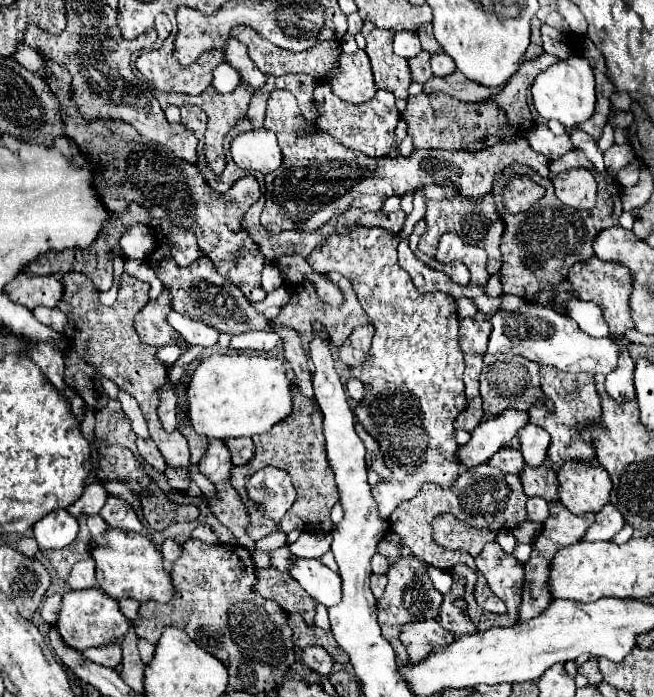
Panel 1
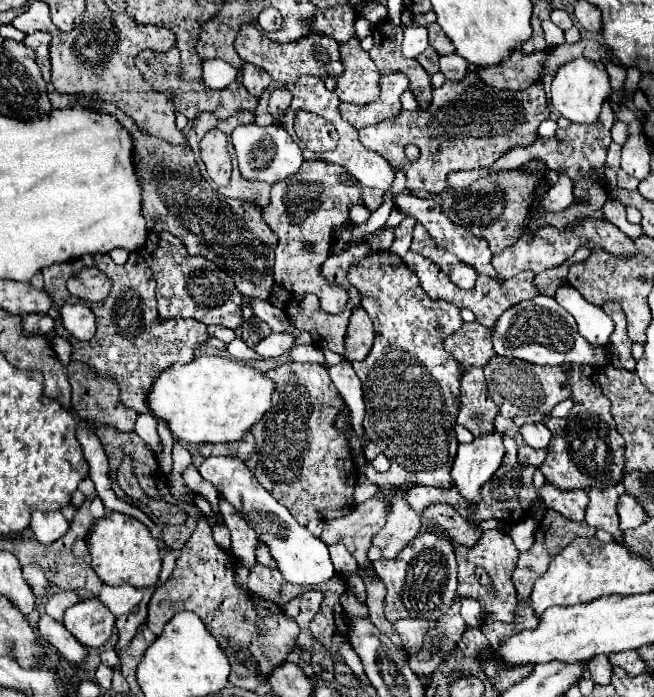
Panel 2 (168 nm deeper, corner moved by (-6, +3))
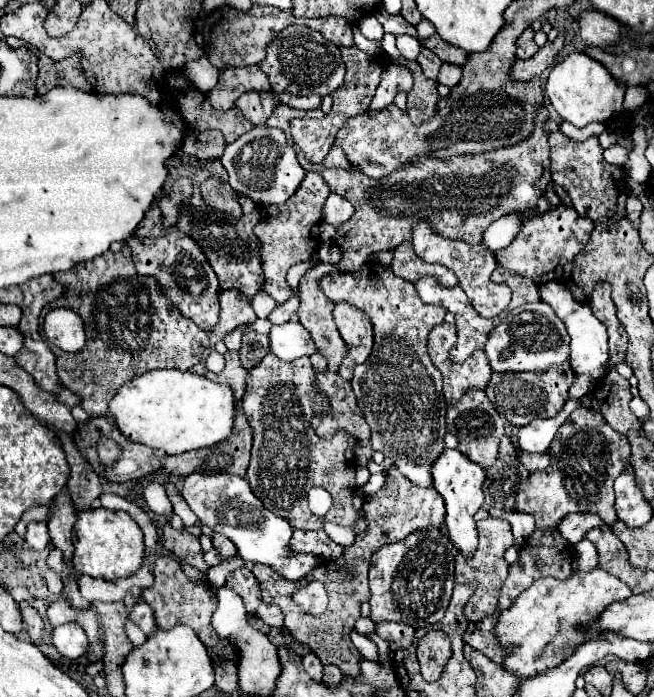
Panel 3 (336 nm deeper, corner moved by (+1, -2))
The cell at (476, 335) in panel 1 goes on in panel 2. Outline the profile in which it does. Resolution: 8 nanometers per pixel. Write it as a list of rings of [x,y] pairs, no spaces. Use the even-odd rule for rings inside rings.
[[[478,322],[472,324],[462,324],[462,328],[448,336],[448,342],[444,348],[460,360],[464,368],[468,366],[486,366],[490,358],[494,356],[494,346],[492,346],[492,330],[484,328]]]

